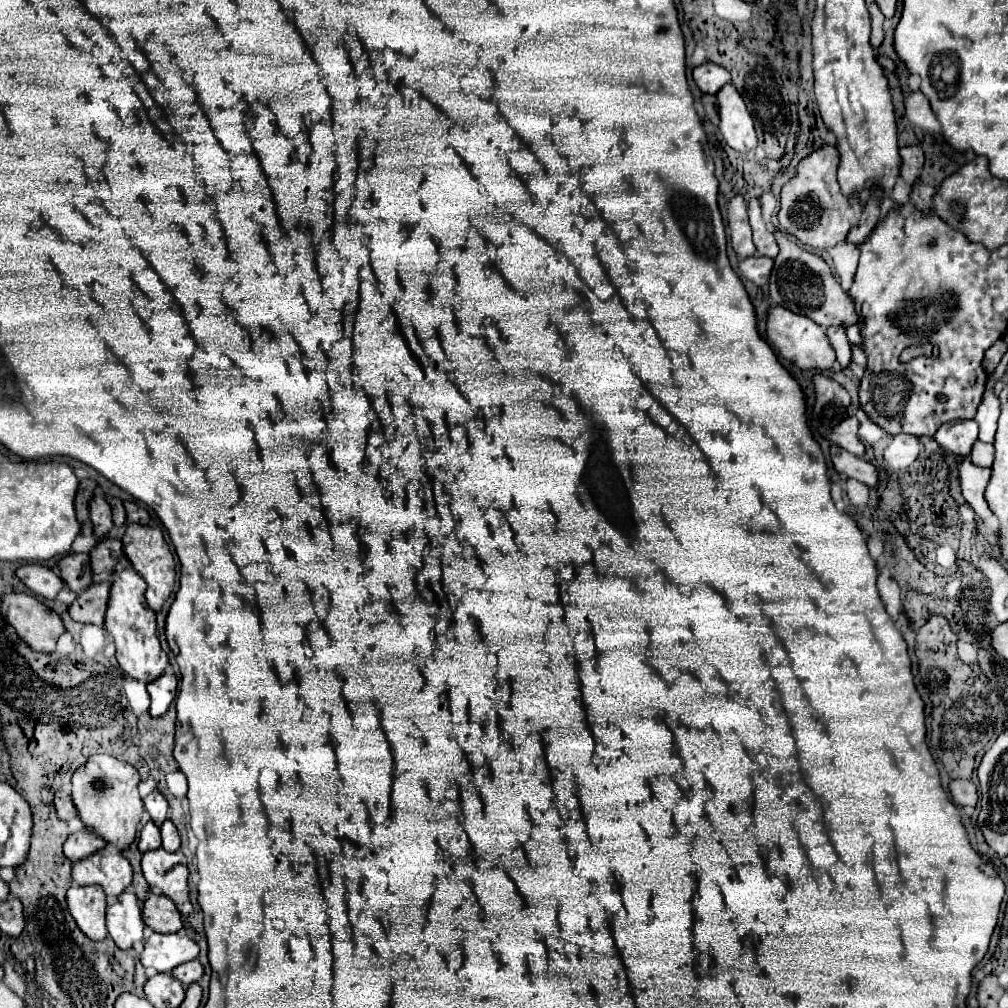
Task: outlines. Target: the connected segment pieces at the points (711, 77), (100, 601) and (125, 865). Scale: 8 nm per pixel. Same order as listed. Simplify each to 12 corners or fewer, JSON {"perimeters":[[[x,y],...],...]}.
{"perimeters":[[[703,63],[693,79],[703,93],[731,83],[731,73],[721,65]],[[109,581],[93,583],[69,607],[79,623],[103,627]],[[101,849],[73,863],[77,885],[97,883],[107,897],[131,885],[121,853]]]}

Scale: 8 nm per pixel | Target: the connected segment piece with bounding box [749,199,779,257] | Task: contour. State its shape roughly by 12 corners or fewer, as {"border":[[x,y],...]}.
{"border":[[759,199],[749,201],[757,253],[777,257],[775,235],[761,217]]}

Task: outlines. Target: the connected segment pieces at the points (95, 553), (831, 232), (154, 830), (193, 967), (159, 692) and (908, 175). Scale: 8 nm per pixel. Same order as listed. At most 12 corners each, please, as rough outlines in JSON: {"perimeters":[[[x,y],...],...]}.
{"perimeters":[[[107,539],[91,551],[93,573],[113,573],[123,545]],[[837,147],[781,189],[779,227],[807,249],[845,241],[861,201],[841,193]],[[149,821],[139,833],[139,851],[161,847],[161,831]],[[199,959],[175,967],[173,977],[185,987],[203,977]],[[165,673],[151,681],[149,713],[161,717],[177,695],[177,679]],[[921,145],[903,147],[899,175],[913,185],[923,167]]]}

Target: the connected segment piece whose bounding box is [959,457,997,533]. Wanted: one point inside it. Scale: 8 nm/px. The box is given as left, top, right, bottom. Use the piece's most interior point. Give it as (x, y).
(974, 479)

